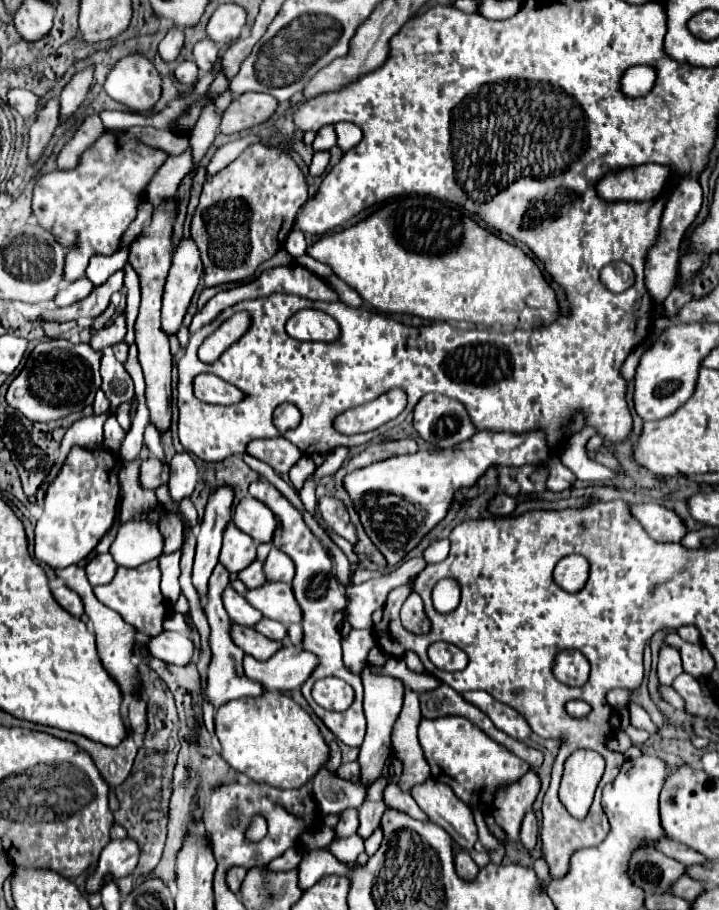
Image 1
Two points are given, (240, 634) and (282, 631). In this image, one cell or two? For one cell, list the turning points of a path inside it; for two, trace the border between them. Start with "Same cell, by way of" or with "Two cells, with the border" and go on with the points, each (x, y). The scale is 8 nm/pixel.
Two cells, with the border (255, 627), (255, 631), (261, 632), (270, 640), (285, 642)

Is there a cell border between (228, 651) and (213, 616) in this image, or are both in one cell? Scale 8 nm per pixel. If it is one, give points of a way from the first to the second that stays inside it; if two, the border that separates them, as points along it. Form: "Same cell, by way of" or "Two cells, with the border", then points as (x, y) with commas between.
Same cell, by way of (217, 635)

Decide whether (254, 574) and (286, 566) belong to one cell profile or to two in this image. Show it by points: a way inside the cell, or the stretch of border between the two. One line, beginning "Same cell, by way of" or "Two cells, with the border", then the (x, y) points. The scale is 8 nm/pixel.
Two cells, with the border (263, 563), (263, 569), (267, 581)

